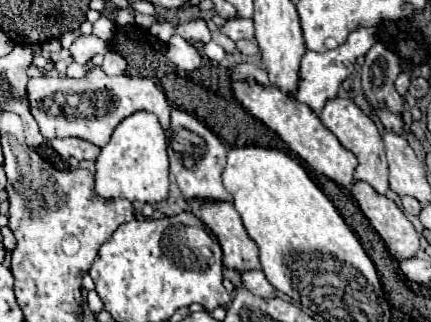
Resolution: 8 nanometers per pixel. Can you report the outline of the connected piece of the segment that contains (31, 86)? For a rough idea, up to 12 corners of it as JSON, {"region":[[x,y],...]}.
{"region":[[30,77],[30,113],[44,139],[104,147],[134,111],[170,127],[152,79]]}

